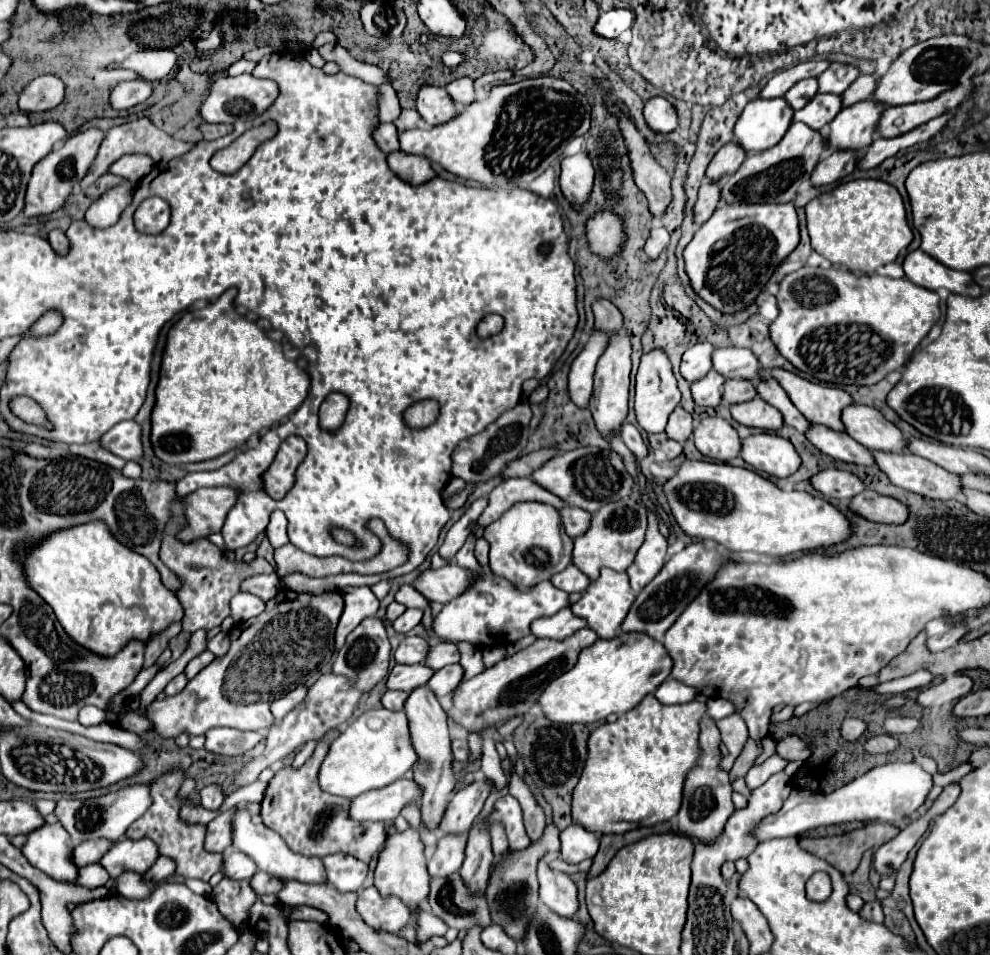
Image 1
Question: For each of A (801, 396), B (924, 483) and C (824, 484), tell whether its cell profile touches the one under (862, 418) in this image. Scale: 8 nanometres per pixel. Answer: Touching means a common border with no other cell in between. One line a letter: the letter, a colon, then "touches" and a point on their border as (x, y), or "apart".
A: touches (841, 413)
B: touches (887, 450)
C: apart

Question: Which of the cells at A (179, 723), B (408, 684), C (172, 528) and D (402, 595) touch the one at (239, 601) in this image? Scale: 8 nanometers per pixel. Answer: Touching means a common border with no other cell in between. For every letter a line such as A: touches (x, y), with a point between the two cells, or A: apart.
A: touches (252, 617)
B: apart
C: touches (229, 602)
D: apart

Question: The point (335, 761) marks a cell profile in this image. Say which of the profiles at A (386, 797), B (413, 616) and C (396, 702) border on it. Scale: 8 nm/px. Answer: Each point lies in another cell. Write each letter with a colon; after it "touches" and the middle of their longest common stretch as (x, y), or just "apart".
A: touches (377, 787)
B: apart
C: touches (392, 710)

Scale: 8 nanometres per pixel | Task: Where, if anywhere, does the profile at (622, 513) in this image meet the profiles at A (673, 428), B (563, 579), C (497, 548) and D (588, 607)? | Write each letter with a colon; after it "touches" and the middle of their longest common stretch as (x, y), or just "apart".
A: apart
B: touches (581, 571)
C: touches (572, 550)
D: touches (609, 568)

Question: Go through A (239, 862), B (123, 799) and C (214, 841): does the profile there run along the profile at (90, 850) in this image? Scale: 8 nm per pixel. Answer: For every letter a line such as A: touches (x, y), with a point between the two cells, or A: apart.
A: apart
B: touches (93, 839)
C: apart

